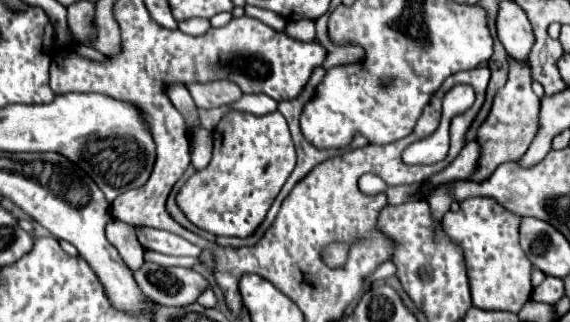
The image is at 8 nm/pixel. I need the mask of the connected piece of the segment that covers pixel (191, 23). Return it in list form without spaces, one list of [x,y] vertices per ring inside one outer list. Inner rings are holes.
[[[191,18],[187,22],[179,22],[179,30],[185,32],[185,34],[189,34],[189,36],[201,36],[209,28],[211,28],[209,20],[203,20],[203,18]]]

